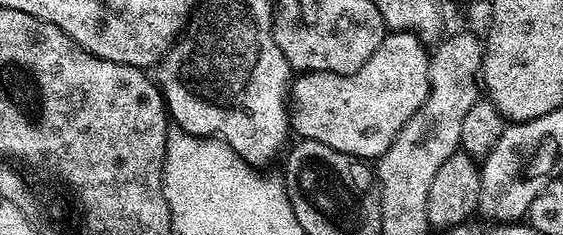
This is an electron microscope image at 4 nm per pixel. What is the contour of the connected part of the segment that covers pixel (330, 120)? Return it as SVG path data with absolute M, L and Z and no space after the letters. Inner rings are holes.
M395 31L386 34L385 40L379 45L379 49L375 49L375 53L371 53L371 57L361 66L355 73L350 75L332 75L329 71L315 71L312 73L301 73L292 80L291 86L287 91L287 114L289 116L289 126L294 132L298 131L301 139L314 139L323 145L331 145L331 149L339 149L339 153L347 153L348 155L356 155L357 158L366 161L376 160L386 149L398 132L403 129L403 125L410 119L413 114L421 108L425 100L426 93L429 91L429 57L430 52L424 49L425 46L418 36L409 31Z

